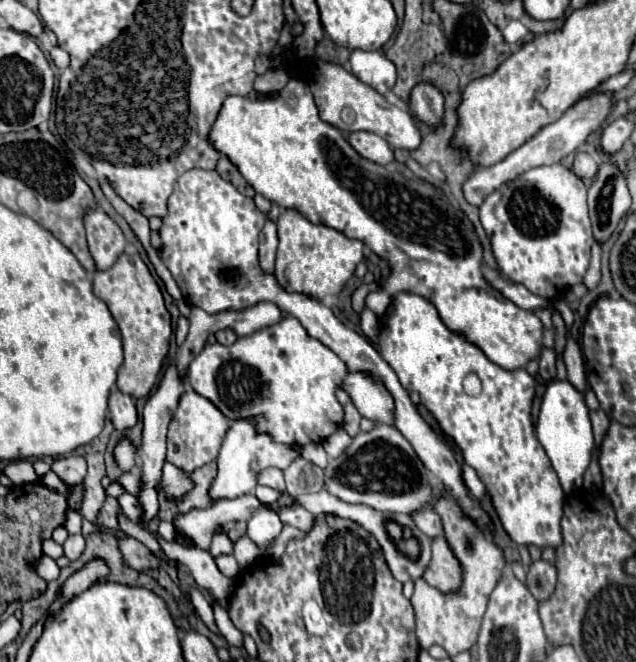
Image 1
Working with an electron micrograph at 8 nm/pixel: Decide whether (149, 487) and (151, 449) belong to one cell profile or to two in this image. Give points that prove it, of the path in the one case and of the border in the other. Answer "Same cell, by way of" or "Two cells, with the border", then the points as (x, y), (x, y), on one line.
Same cell, by way of (158, 466)

